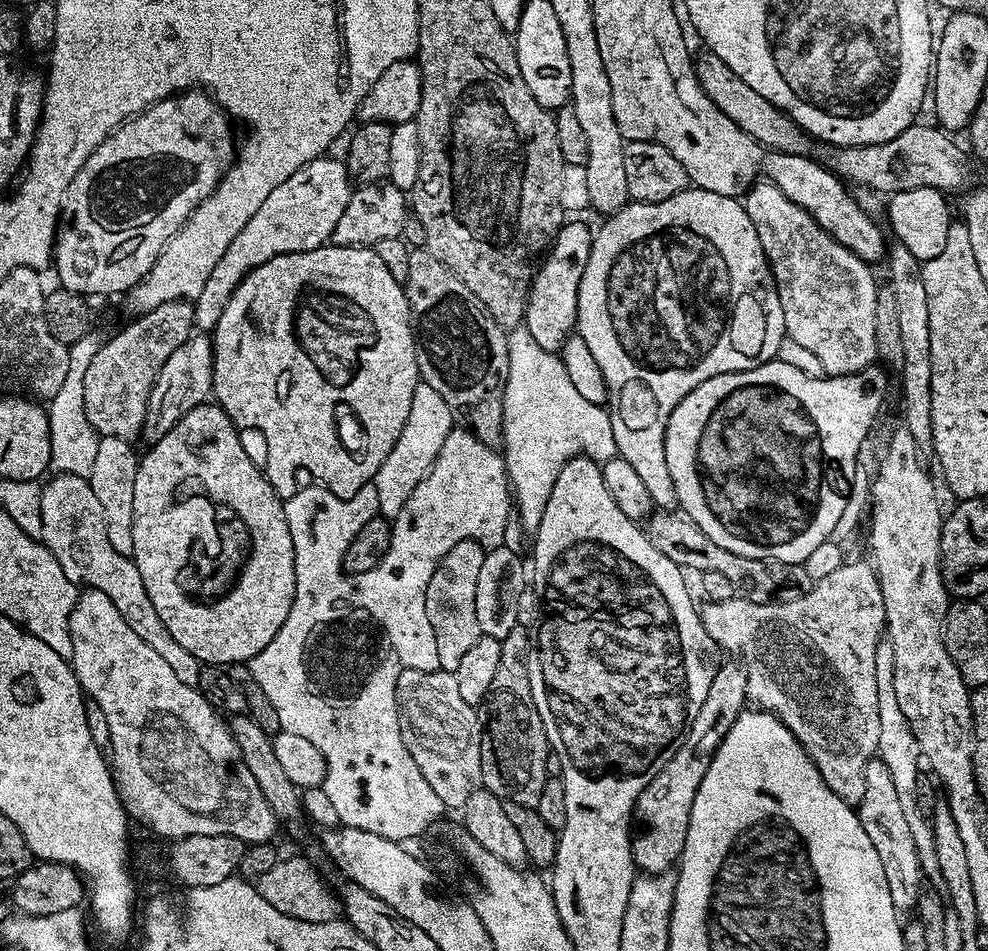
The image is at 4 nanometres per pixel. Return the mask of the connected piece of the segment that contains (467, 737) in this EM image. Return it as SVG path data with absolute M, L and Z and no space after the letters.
M406 668L398 674L396 683L396 701L398 702L398 718L402 730L402 742L406 742L406 750L414 762L418 762L418 770L422 770L422 778L430 782L430 790L442 798L445 809L460 810L481 783L480 779L480 730L481 717L473 705L467 704L458 690L458 682L451 672L437 670L414 670Z

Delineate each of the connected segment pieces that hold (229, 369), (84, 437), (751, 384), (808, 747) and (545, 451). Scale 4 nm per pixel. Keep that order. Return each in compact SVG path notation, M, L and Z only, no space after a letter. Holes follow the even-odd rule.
M328 242L321 248L271 258L252 272L244 274L240 284L226 302L215 328L210 332L210 339L213 350L211 395L237 429L253 428L264 439L262 471L276 492L288 492L288 488L292 488L292 468L309 472L316 479L313 481L319 482L343 500L358 494L358 490L362 490L364 484L375 481L376 471L382 466L386 454L394 450L394 442L398 442L398 434L402 434L402 426L406 426L406 418L410 414L410 398L414 398L414 386L422 383L416 357L416 339L412 333L412 315L404 293L404 285L394 278L394 274L390 274L390 270L386 270L386 265L382 263L382 258L378 258L376 251L368 246L351 248ZM340 396L344 396L344 400L352 404L352 412L348 412L344 428L336 432L336 428L332 428L332 404L336 404Z
M72 360L72 372L66 370L66 379L62 381L62 387L59 388L58 394L54 394L54 398L46 408L50 426L51 471L85 478L94 466L94 458L98 454L100 441L100 436L94 430L94 426L90 426L86 418L86 410L82 402L82 382L86 374L86 366L90 366L90 360Z
M778 359L768 360L765 364L754 366L741 372L718 374L706 382L702 382L690 394L680 399L680 404L670 414L664 445L666 446L666 466L670 466L670 478L674 480L674 494L677 505L684 515L710 538L710 542L718 542L722 550L730 550L730 554L738 554L742 558L762 558L778 562L794 562L803 564L815 549L829 540L830 530L836 524L837 517L844 509L846 486L845 479L852 475L852 460L856 453L856 445L869 439L872 423L884 404L884 376L879 367L869 366L863 371L848 376L821 375L812 377L802 370L795 369Z
M843 562L832 573L827 574L821 580L815 581L811 590L805 596L793 595L791 598L777 598L768 601L766 604L739 598L705 603L700 612L700 620L704 623L704 628L710 634L710 638L717 649L724 651L725 648L728 651L727 655L735 658L746 670L748 675L746 690L748 691L749 701L757 709L773 712L788 727L790 734L794 734L794 738L798 738L798 742L814 762L818 774L822 774L826 786L830 786L830 790L834 790L834 794L838 794L838 798L842 798L853 806L859 805L862 794L866 791L864 767L868 760L877 755L876 747L878 746L880 731L878 730L878 682L874 678L874 654L876 653L876 645L886 628L882 590L876 580L876 569L872 567L871 563L850 564L850 562Z
M524 324L509 329L507 358L508 373L502 400L502 455L521 530L534 534L542 522L542 510L546 510L550 488L562 466L580 455L576 448L581 452L592 448L592 440L600 440L600 428L608 428L611 422L607 407L586 402L570 383L559 355L536 343ZM576 436L588 436L588 444L576 444Z

